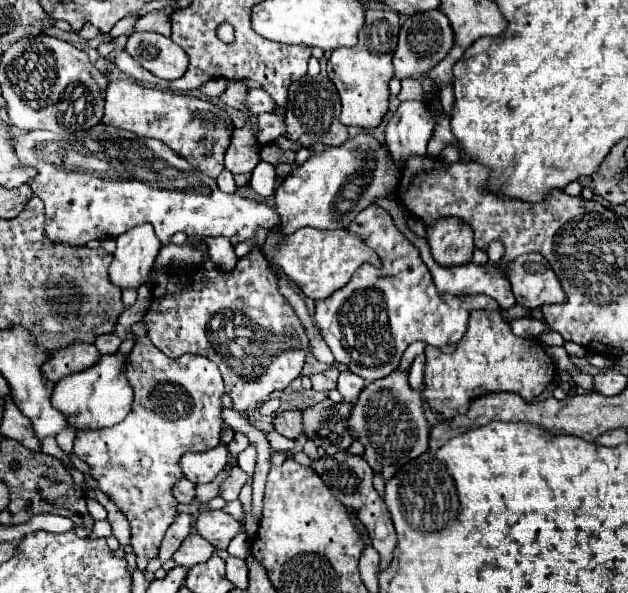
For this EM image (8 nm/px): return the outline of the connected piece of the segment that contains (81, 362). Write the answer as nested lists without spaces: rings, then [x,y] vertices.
[[[76,342],[68,348],[62,348],[50,356],[50,360],[42,366],[42,372],[46,378],[58,382],[64,376],[70,376],[74,372],[88,370],[100,360],[100,352],[94,344],[82,344]]]

